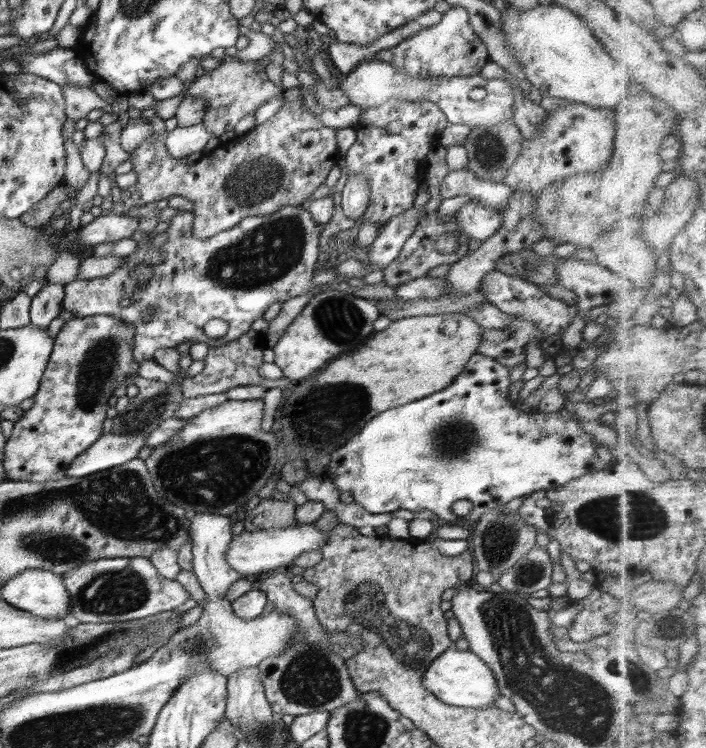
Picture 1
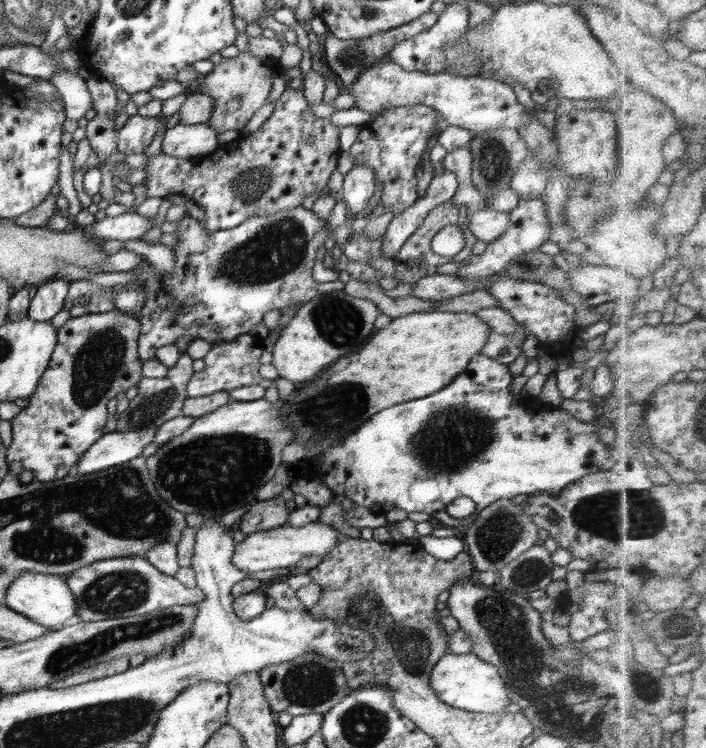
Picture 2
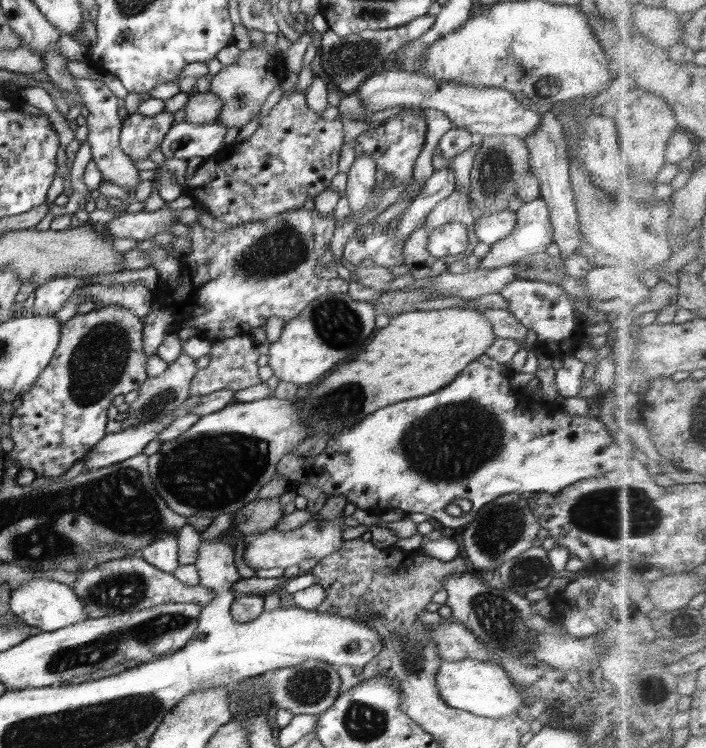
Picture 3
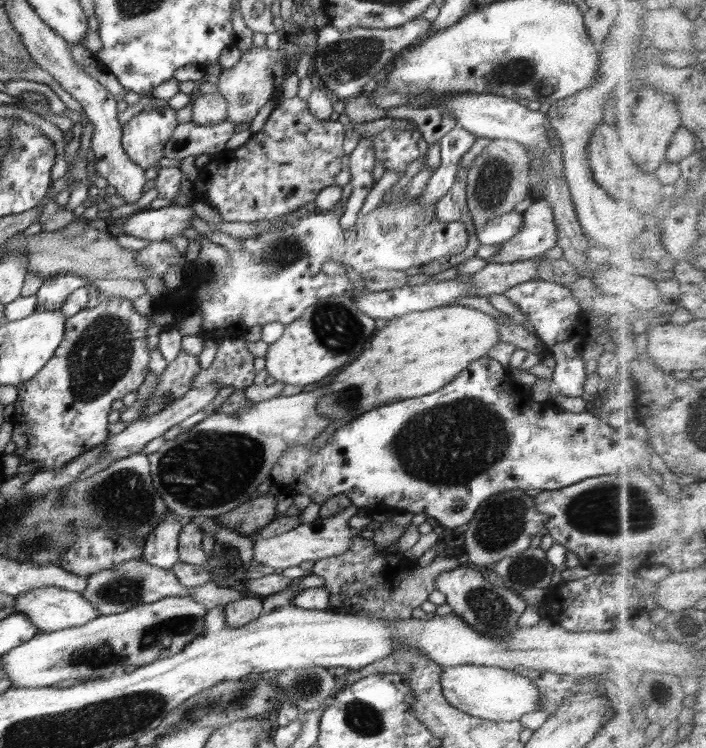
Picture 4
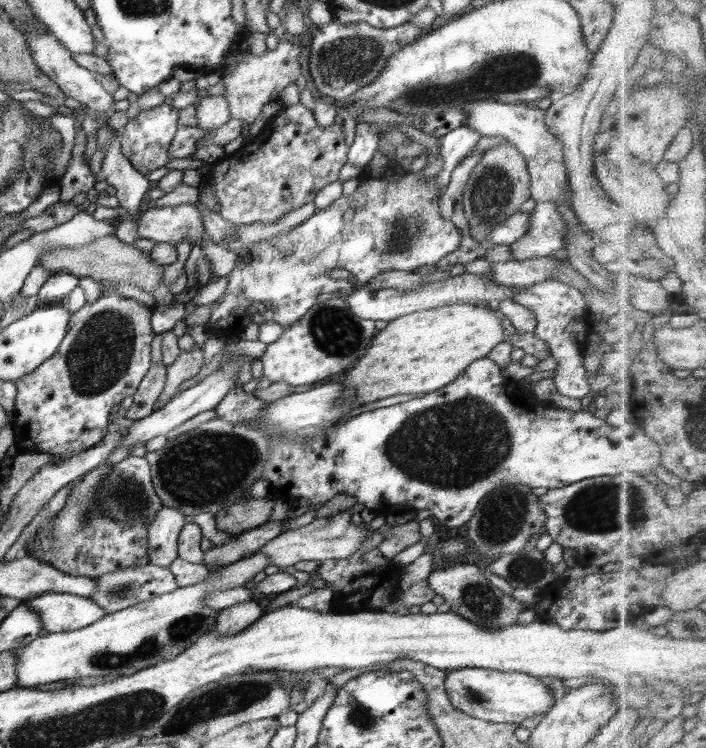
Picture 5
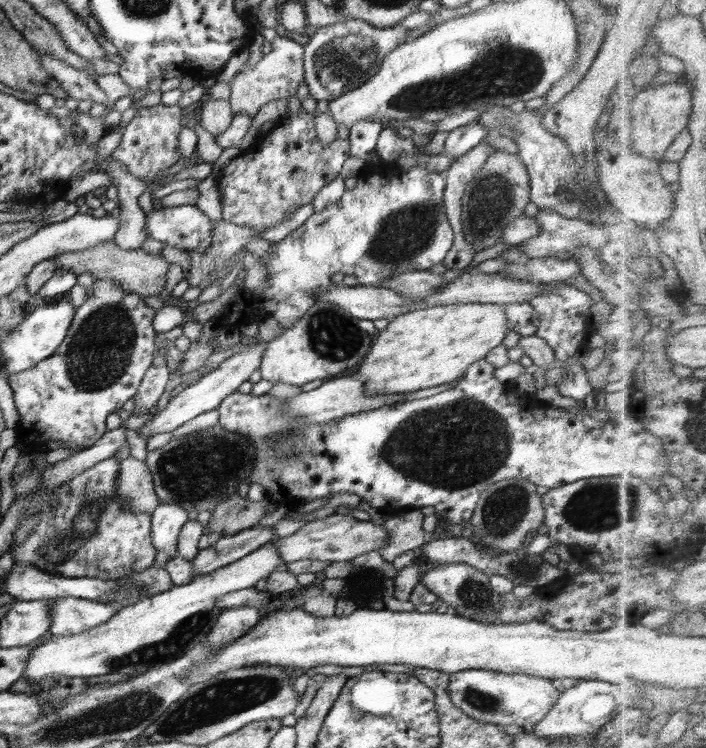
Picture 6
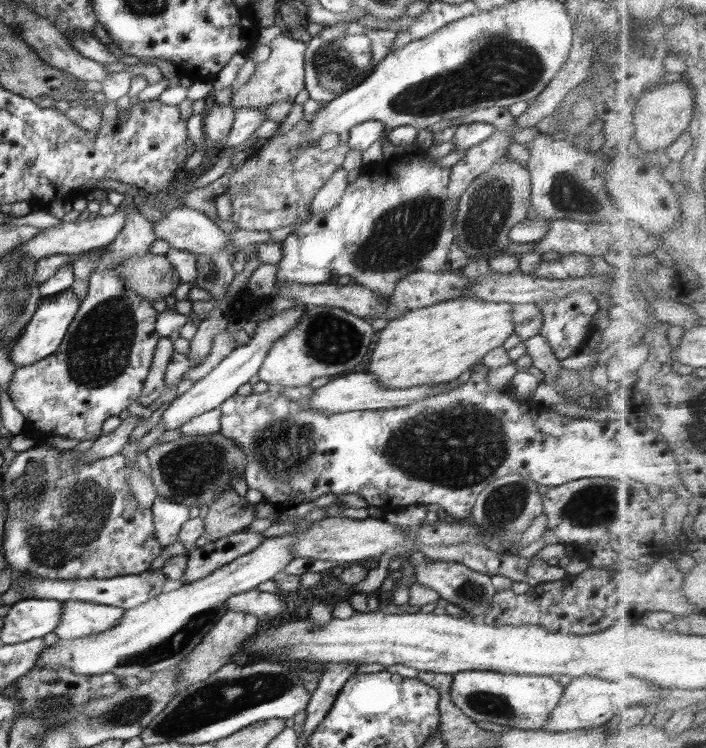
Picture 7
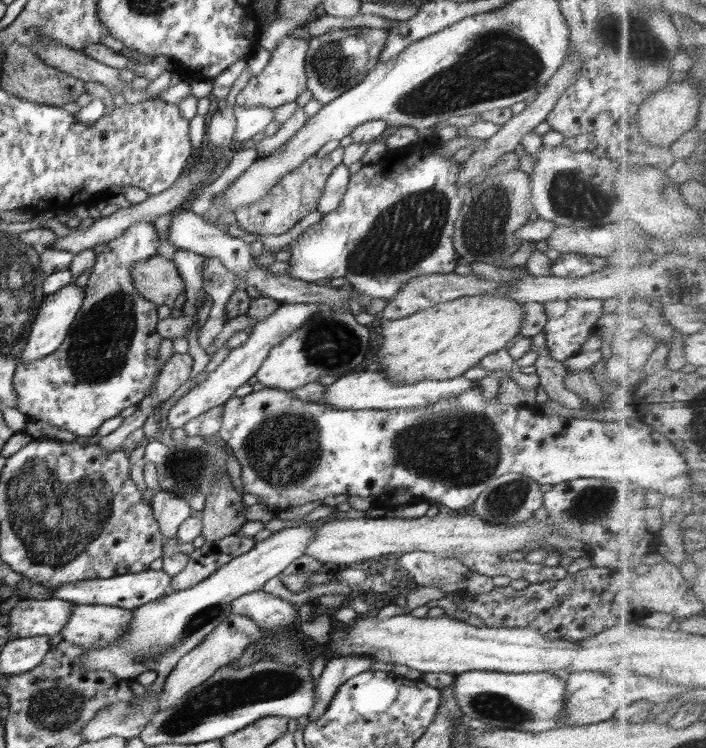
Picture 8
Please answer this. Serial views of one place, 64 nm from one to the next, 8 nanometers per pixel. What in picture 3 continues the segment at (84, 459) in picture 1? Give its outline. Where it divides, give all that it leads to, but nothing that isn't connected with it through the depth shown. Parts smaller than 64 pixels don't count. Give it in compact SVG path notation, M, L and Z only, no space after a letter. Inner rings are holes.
M190 394L180 408L174 408L172 414L164 418L152 418L150 422L142 422L138 426L121 429L118 432L106 433L104 438L98 441L95 447L88 452L86 461L84 461L85 470L94 470L112 466L118 462L124 462L128 458L134 458L137 454L143 454L144 448L160 435L164 427L170 425L170 422L176 420L182 415L192 412L192 407L198 403L202 396Z

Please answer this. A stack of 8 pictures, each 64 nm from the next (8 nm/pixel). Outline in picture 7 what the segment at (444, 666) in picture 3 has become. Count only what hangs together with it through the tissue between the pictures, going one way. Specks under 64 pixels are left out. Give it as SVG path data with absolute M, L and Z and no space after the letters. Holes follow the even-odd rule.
M467 670L452 675L451 700L463 714L480 722L494 722L512 729L538 730L559 704L564 685L555 677L502 674L489 670Z

